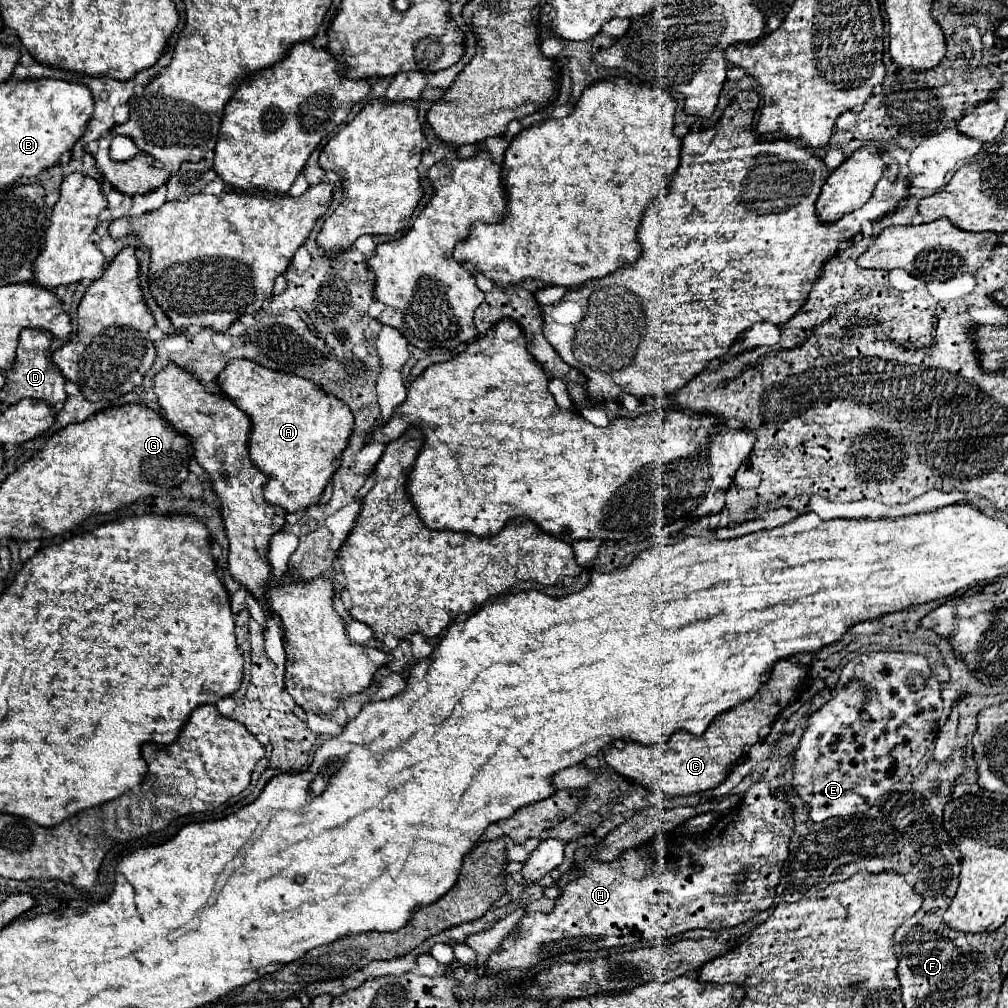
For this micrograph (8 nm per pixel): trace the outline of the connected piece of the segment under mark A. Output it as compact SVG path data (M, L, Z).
M230 360L218 376L218 386L252 420L250 458L268 476L268 482L264 486L266 502L282 506L286 512L296 512L298 508L318 504L326 484L332 480L332 474L342 464L342 452L354 430L354 416L350 408L336 396L326 394L318 384L310 380L292 376L288 372L274 372L268 368L264 370L264 366L252 360Z

